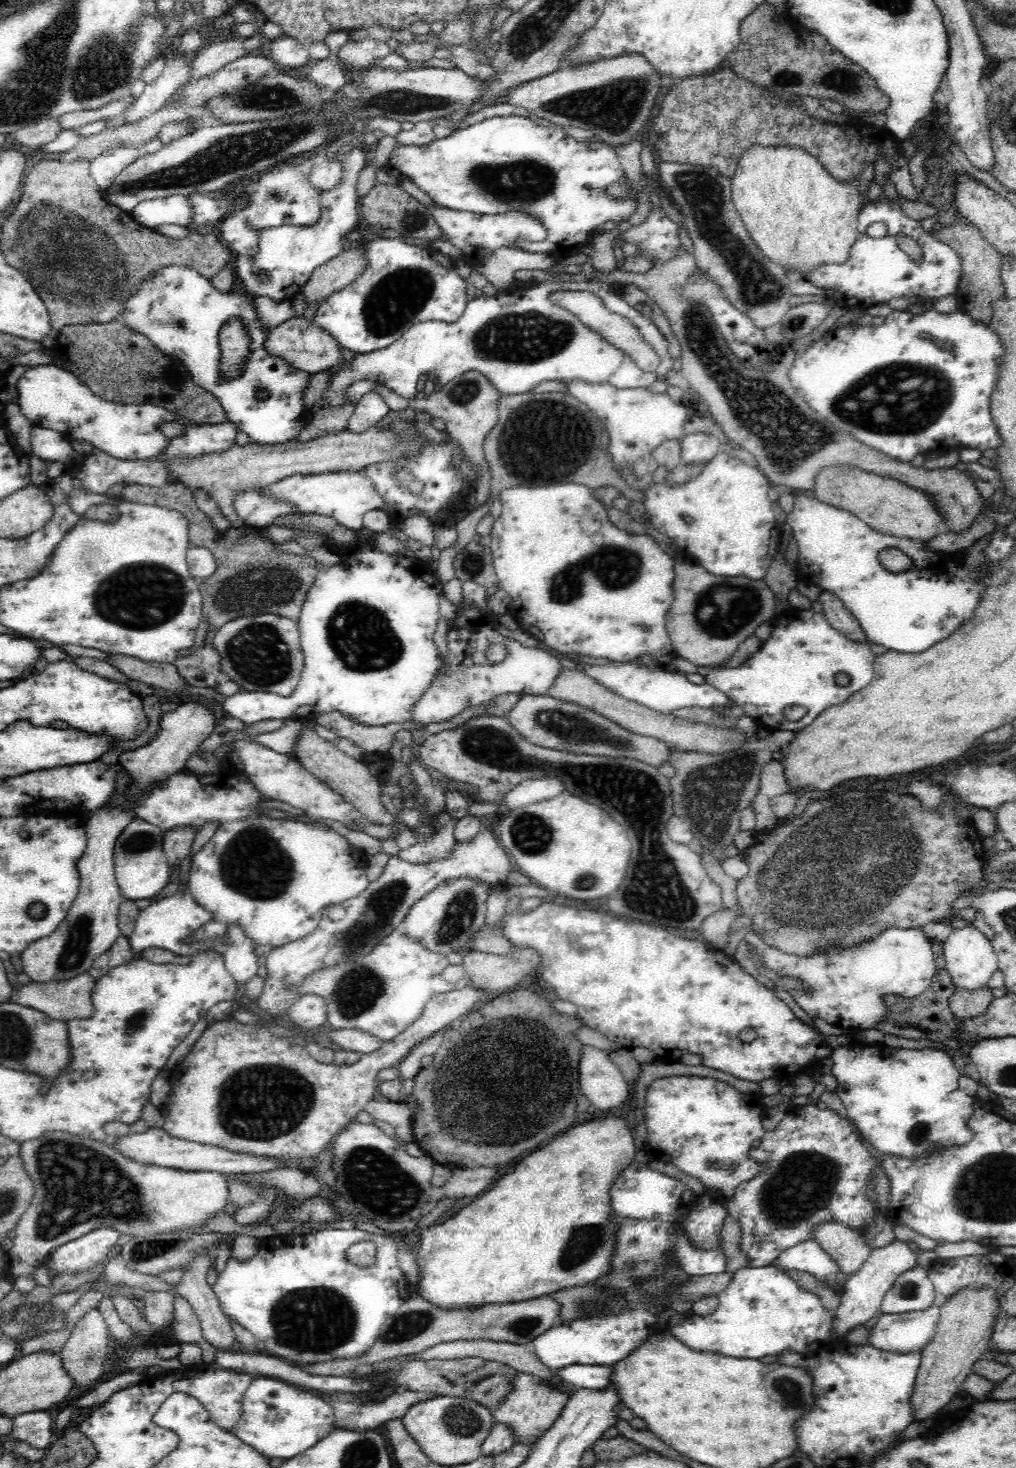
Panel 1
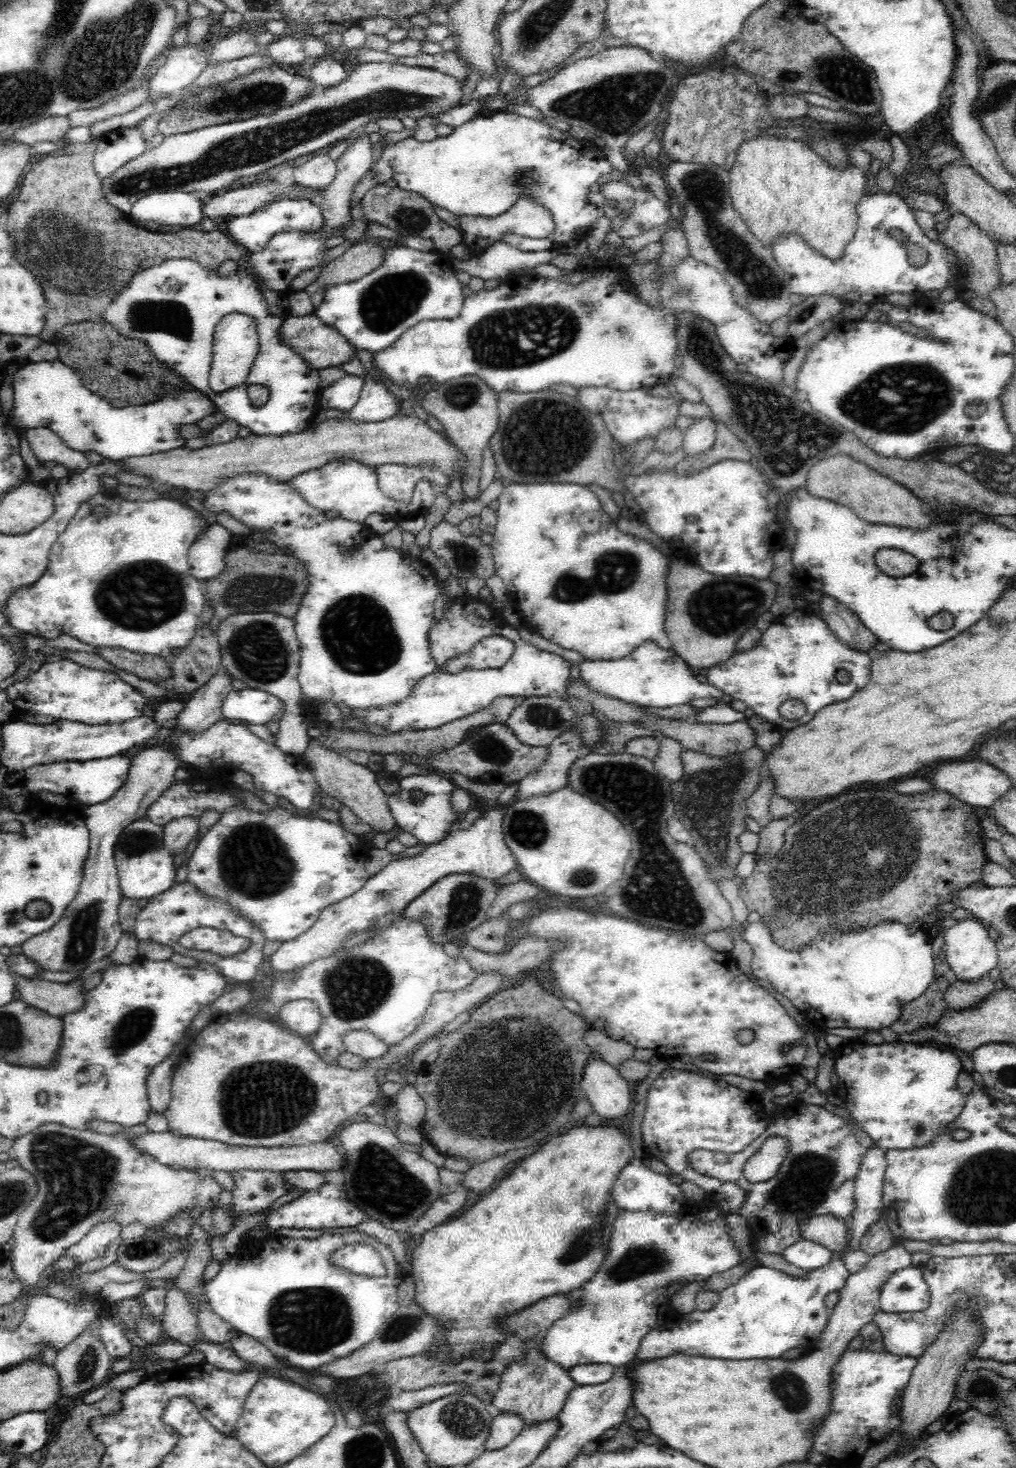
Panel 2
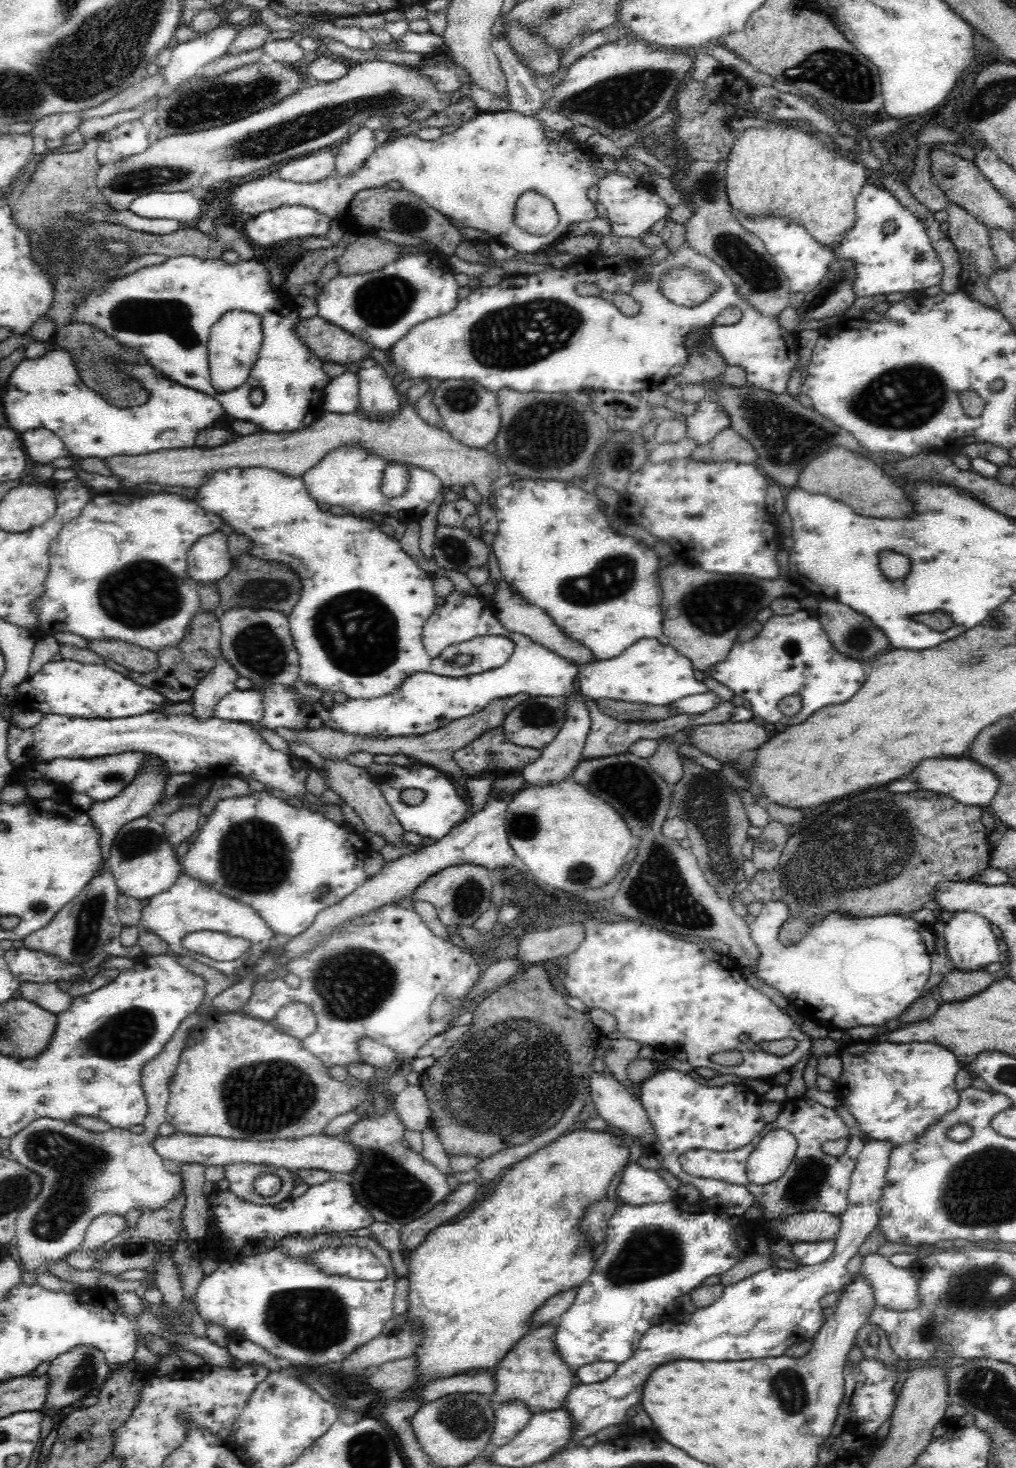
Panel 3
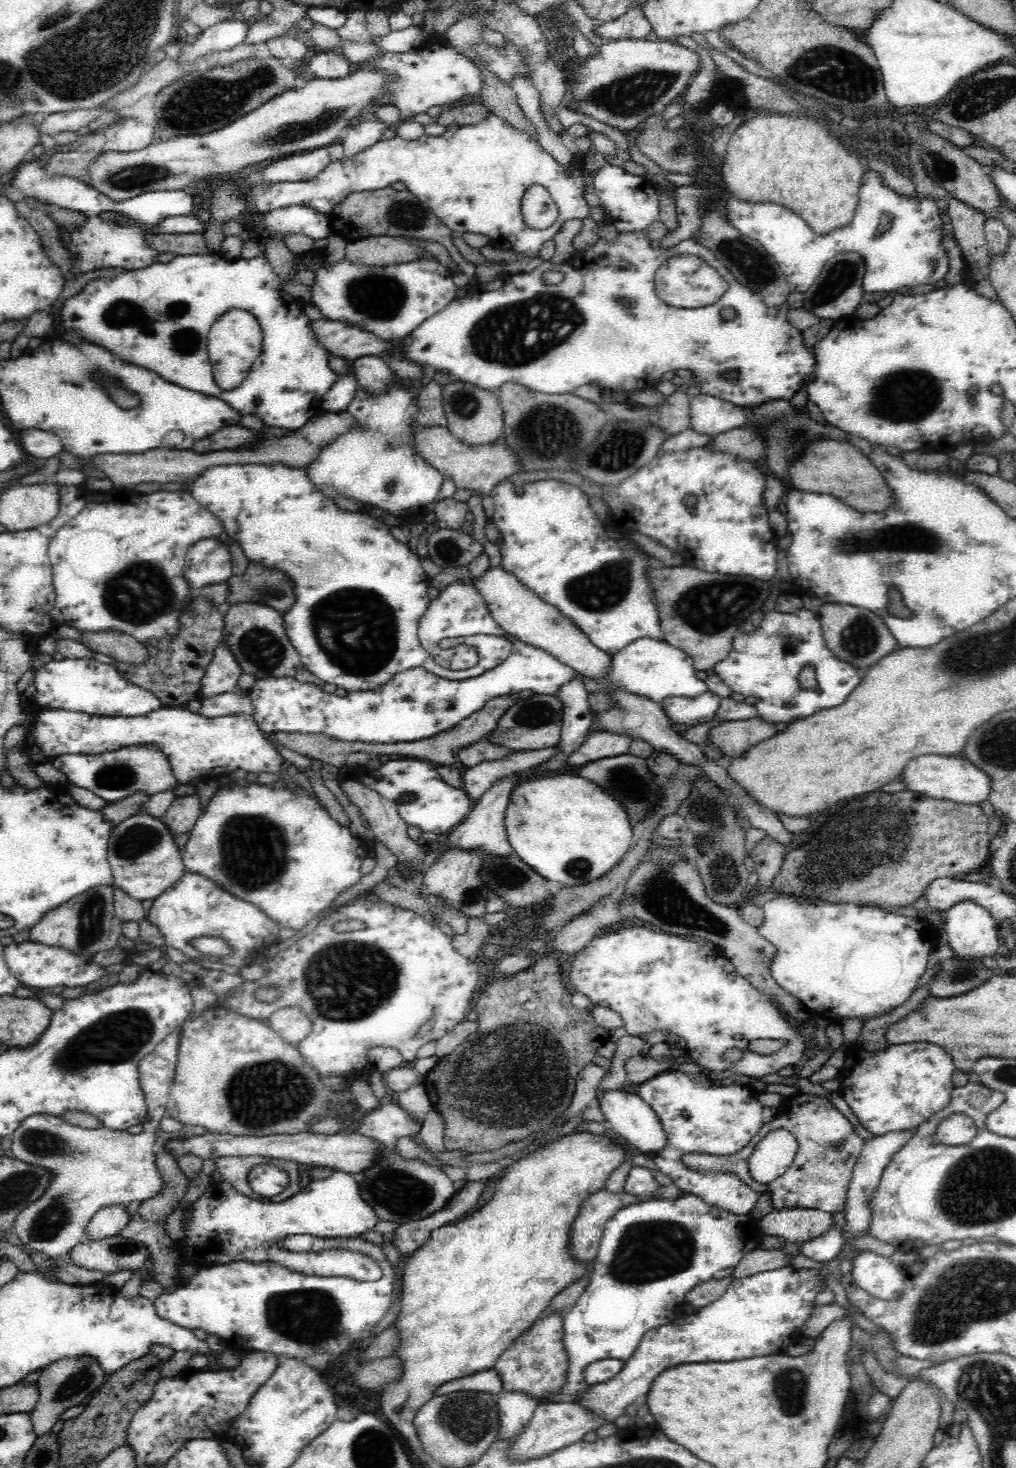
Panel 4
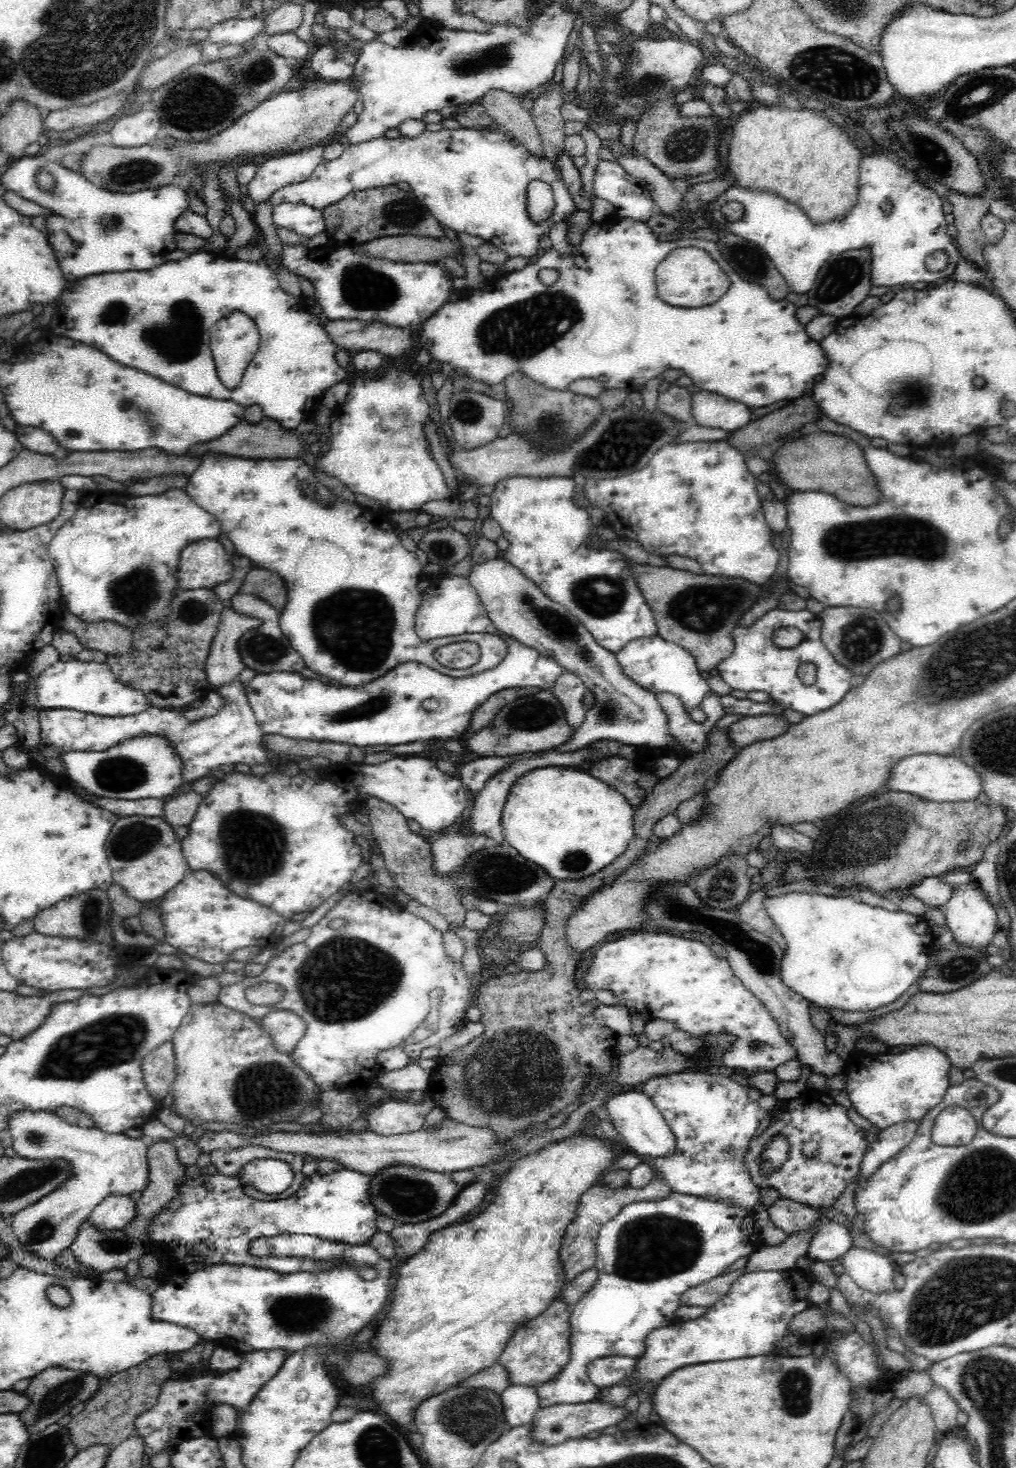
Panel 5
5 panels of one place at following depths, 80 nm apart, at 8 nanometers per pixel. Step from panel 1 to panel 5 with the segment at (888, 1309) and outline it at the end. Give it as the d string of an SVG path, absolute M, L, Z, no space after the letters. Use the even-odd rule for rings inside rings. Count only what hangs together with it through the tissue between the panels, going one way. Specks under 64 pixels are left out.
M850 1247L843 1254L841 1264L852 1280L870 1294L889 1293L895 1289L895 1267L887 1255Z

